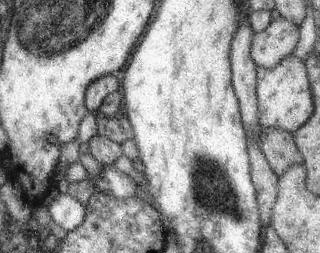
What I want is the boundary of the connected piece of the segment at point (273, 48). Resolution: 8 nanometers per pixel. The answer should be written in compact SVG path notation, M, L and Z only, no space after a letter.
M280 16L262 32L254 33L251 57L258 67L274 68L281 60L293 54L300 40L300 28L291 20Z

